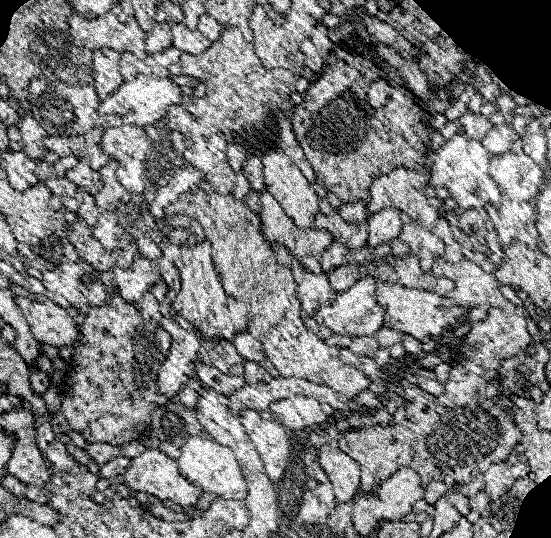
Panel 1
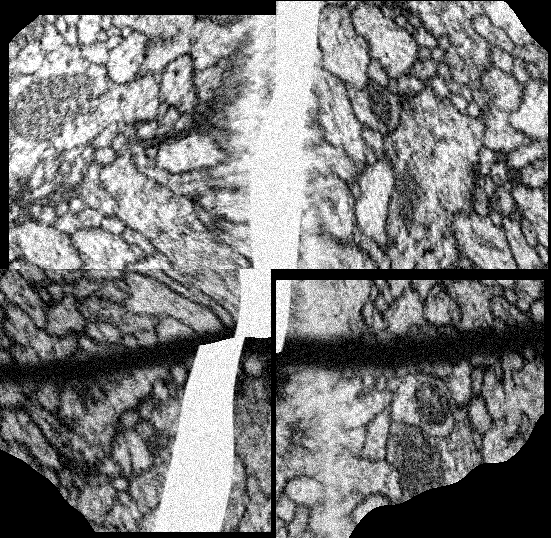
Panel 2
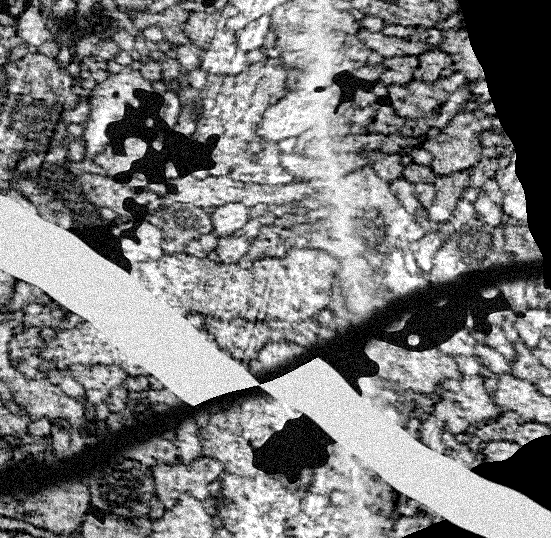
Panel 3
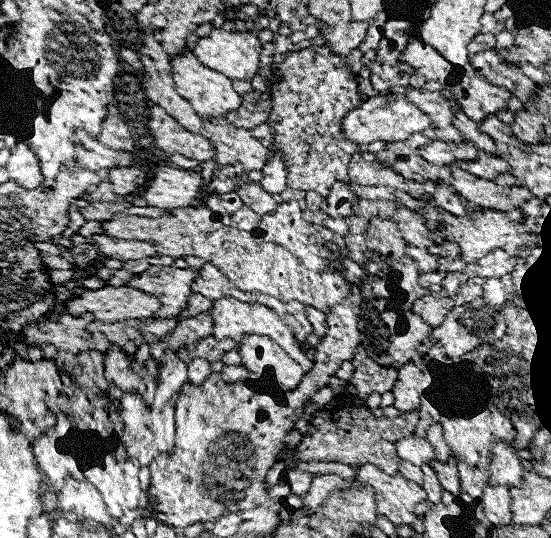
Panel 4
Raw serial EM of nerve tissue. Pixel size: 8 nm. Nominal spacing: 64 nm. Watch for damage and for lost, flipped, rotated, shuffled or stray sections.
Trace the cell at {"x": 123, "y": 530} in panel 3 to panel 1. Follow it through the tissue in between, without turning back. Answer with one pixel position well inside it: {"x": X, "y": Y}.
{"x": 510, "y": 220}

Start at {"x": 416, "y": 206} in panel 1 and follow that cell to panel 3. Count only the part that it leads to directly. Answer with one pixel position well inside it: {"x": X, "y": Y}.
{"x": 170, "y": 481}

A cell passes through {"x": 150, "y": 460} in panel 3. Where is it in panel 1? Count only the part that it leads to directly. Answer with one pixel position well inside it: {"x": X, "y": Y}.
{"x": 426, "y": 245}

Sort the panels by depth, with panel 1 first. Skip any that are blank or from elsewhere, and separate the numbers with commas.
1, 2, 4, 3

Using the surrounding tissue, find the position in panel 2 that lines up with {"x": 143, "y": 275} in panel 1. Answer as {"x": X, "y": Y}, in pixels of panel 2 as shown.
{"x": 399, "y": 317}

